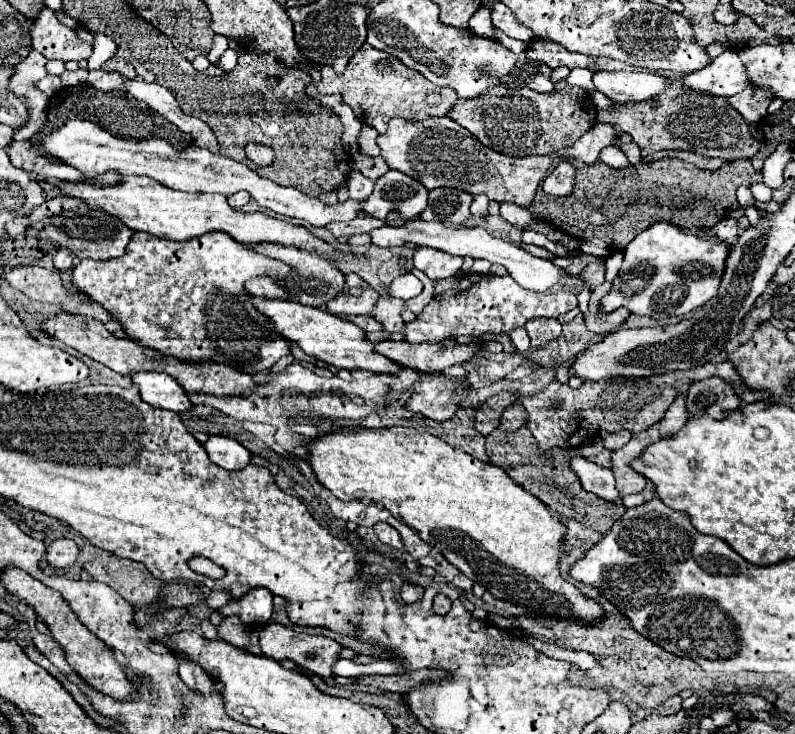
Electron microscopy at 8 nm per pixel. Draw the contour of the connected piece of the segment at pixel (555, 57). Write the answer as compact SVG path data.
M535 38L529 42L527 50L525 50L527 58L535 58L545 62L549 68L557 68L557 66L569 66L569 68L589 68L595 70L597 66L597 56L591 54L581 54L581 52L569 52L565 46L553 42L553 40L543 40L543 38Z

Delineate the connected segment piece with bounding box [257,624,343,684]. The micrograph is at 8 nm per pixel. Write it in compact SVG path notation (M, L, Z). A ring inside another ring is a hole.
M267 624L263 626L261 630L257 630L259 634L259 640L261 640L261 650L265 656L269 658L275 658L275 660L283 660L283 658L289 658L293 660L295 664L299 664L301 668L305 670L311 670L313 674L321 676L325 682L333 684L335 680L335 674L333 674L333 666L335 662L339 660L339 652L343 650L343 646L327 636L313 636L313 634L305 634L305 632L297 632L293 628L287 628L287 626L281 626L281 624Z

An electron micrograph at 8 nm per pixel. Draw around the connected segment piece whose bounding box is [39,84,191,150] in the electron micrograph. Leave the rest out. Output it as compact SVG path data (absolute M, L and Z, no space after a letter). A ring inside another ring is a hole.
M79 84L79 86L63 88L59 94L55 94L49 100L47 126L45 126L45 130L41 130L39 136L47 134L51 124L55 128L59 128L67 120L71 120L71 118L87 118L87 120L93 120L95 124L99 124L101 128L105 128L109 134L119 136L119 138L151 138L151 136L153 138L165 138L165 140L169 140L169 144L173 144L175 150L185 150L191 144L189 134L177 130L177 126L173 126L161 114L153 112L149 106L145 106L143 102L139 102L137 98L133 98L127 92L117 92L117 90L113 90L113 92L101 92L101 90L95 90L89 84Z

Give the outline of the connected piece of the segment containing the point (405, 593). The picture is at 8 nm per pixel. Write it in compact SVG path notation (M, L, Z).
M403 580L403 584L401 584L401 596L403 596L405 604L413 604L413 602L417 602L417 600L423 598L423 586L415 586L415 584Z

